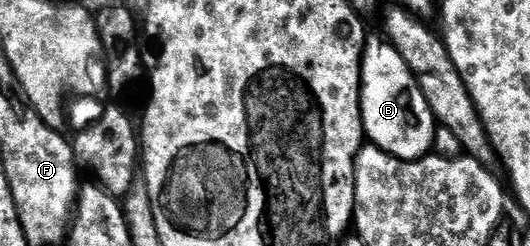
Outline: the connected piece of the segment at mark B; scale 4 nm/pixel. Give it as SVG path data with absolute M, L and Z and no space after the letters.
M367 36L366 50L362 53L362 126L369 144L399 157L402 161L416 161L425 157L434 148L434 130L436 122L434 113L428 107L428 99L424 99L424 91L420 91L414 73L404 63L400 51L386 40L385 36Z

